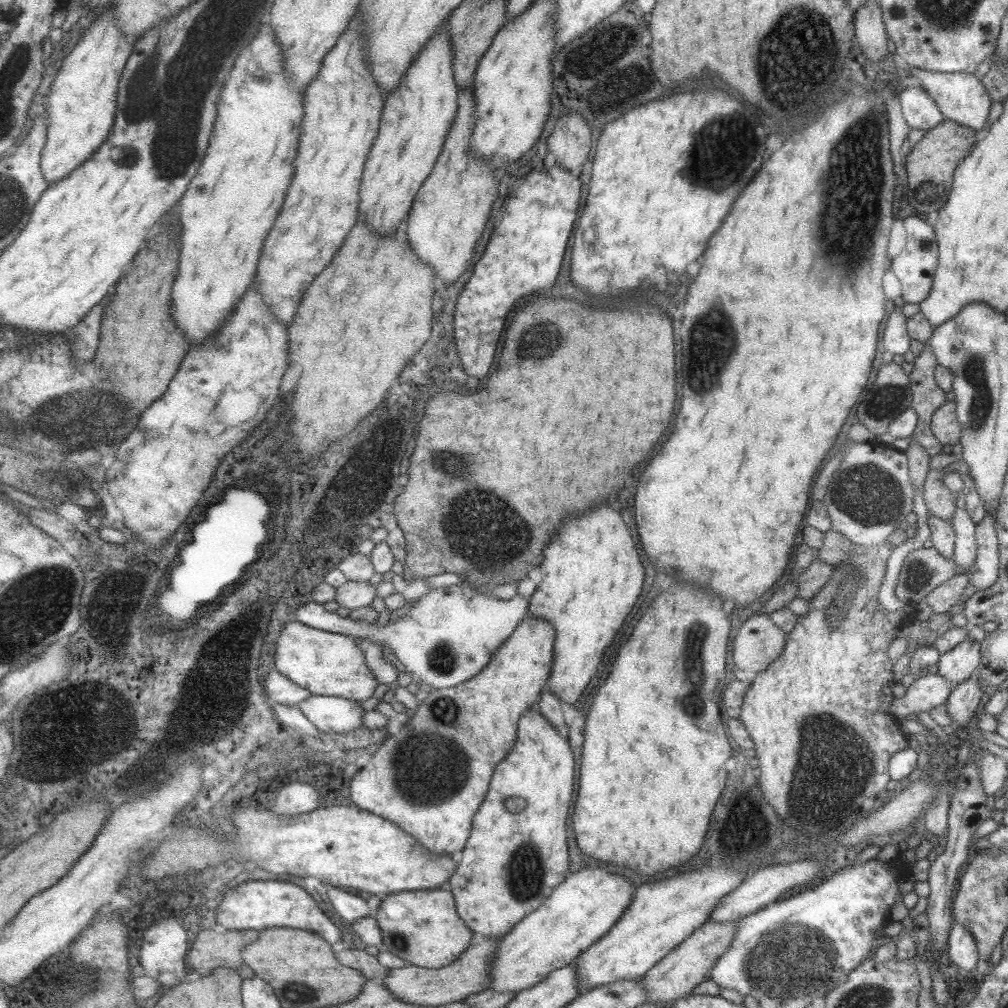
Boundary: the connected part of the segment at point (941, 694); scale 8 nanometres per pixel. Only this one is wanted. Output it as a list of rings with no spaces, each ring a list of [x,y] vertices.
[[[921,673],[915,676],[903,696],[892,699],[889,712],[897,720],[917,712],[929,713],[933,707],[946,701],[951,689],[948,682],[937,673],[932,675]]]

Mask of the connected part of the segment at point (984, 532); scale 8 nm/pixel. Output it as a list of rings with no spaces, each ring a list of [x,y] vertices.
[[[986,513],[974,528],[976,557],[971,568],[973,592],[983,591],[995,583],[998,576],[998,540],[994,523],[996,516]]]

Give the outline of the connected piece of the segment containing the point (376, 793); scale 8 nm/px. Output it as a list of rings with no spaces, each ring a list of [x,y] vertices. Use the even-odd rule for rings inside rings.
[[[530,614],[477,676],[457,687],[431,690],[417,710],[410,713],[409,723],[398,733],[389,734],[361,769],[363,772],[357,774],[353,780],[355,804],[393,820],[433,853],[445,855],[463,850],[472,835],[474,816],[489,794],[497,765],[516,747],[521,717],[537,705],[548,686],[554,669],[556,636],[556,628],[550,622]]]

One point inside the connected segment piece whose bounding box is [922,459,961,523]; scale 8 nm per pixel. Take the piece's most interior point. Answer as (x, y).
(939, 501)

